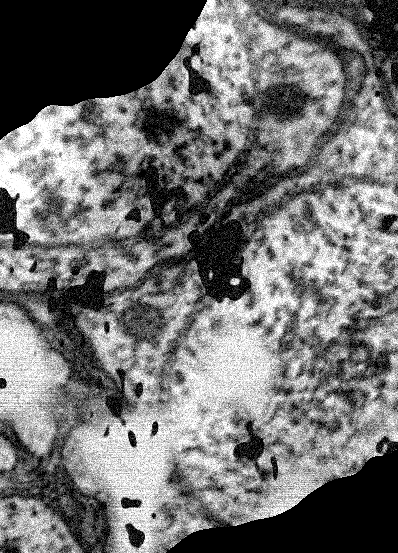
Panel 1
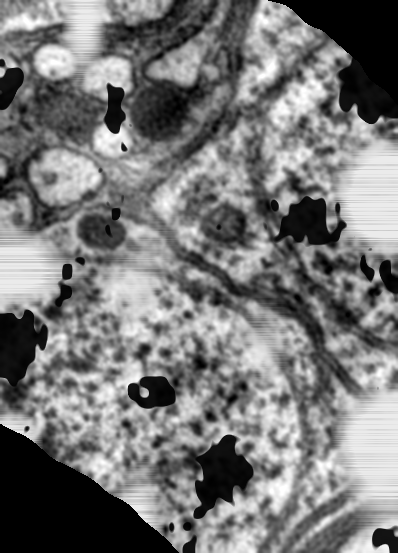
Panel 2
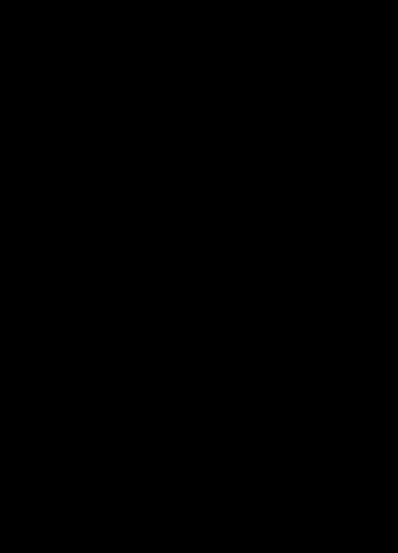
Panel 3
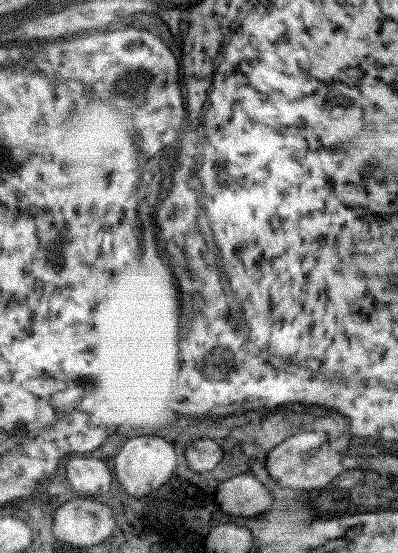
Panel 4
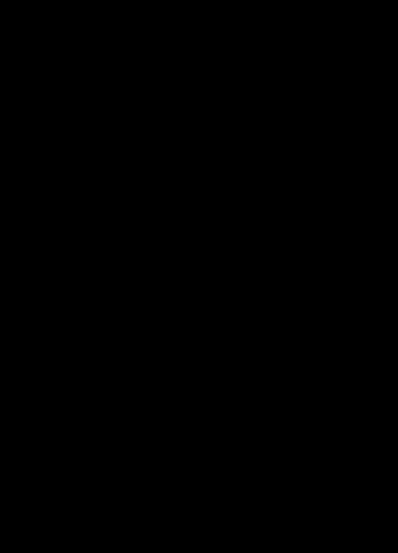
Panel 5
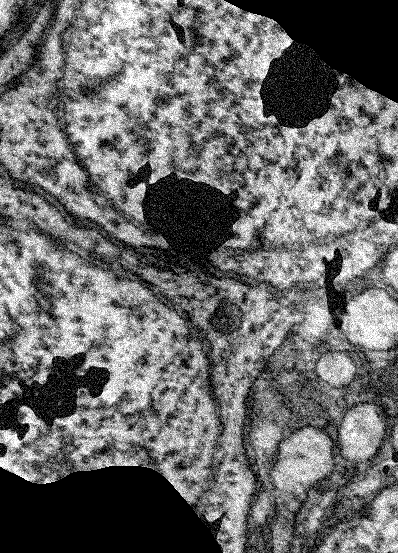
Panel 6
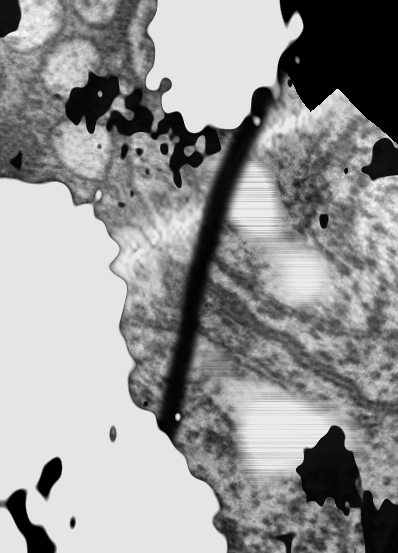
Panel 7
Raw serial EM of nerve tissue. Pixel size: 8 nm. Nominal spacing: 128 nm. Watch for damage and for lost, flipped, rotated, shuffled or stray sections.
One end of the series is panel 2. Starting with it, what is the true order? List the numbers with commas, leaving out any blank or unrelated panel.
2, 7, 6, 4, 1

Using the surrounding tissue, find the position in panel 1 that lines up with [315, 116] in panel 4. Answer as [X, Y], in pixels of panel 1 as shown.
[391, 287]

